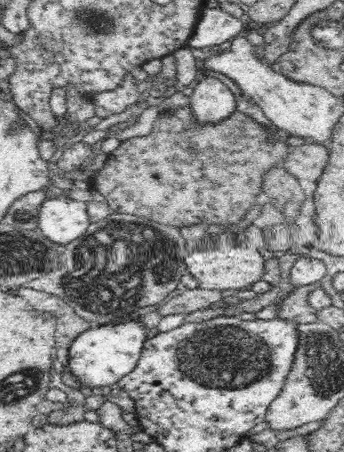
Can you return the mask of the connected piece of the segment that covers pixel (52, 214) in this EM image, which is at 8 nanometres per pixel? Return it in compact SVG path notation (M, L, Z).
M69 194L48 195L39 207L38 229L65 245L91 225L86 207L86 203L72 199Z

